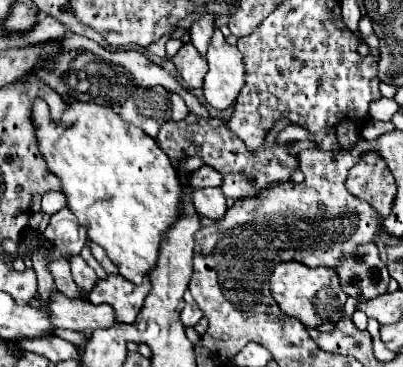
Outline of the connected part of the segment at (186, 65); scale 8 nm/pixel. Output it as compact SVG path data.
M185 44L171 60L189 88L201 88L203 86L203 78L207 72L207 60L201 58L201 54L195 52L191 48L191 44Z

